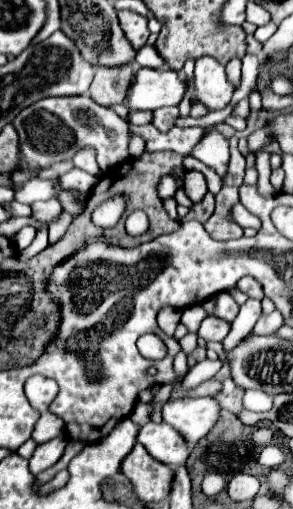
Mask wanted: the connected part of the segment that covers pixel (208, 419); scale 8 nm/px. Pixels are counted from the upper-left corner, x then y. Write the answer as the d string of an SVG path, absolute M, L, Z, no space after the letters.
M212 398L168 400L162 408L162 420L182 434L188 446L194 446L218 420L220 406Z

